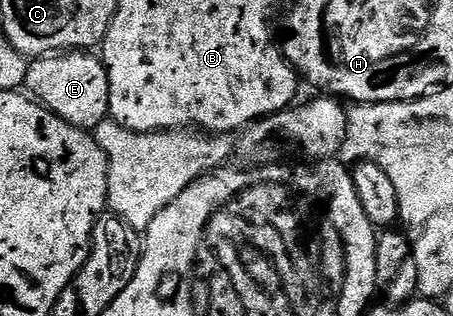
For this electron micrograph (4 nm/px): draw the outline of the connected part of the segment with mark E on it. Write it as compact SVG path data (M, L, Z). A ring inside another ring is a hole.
M68 51L35 58L27 69L25 90L56 117L81 131L93 132L110 114L110 86L106 67L97 54Z

